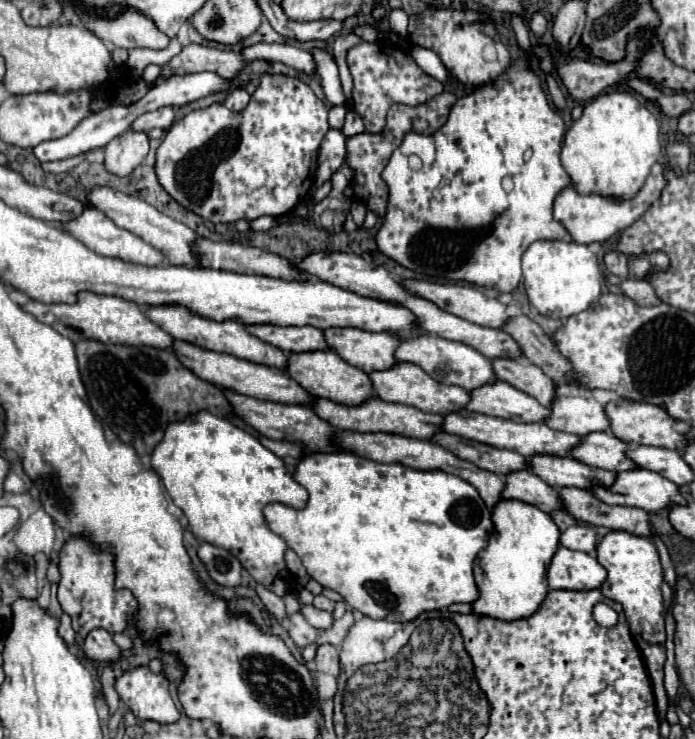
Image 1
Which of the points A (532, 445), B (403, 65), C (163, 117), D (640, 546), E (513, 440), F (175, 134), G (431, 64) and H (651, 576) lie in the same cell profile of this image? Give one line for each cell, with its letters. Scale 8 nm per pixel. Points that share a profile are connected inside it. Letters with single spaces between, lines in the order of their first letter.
A E
B
C
D H
F
G

